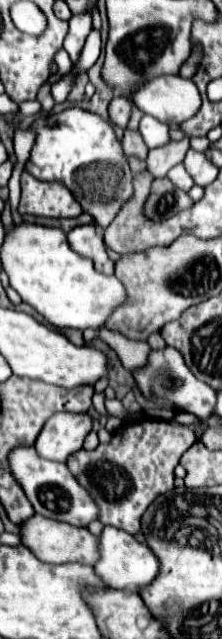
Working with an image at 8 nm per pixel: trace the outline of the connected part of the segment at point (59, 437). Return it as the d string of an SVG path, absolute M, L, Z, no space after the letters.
M55 413L43 425L35 449L41 457L53 461L67 461L67 457L83 447L87 433L93 427L93 419L87 413Z

